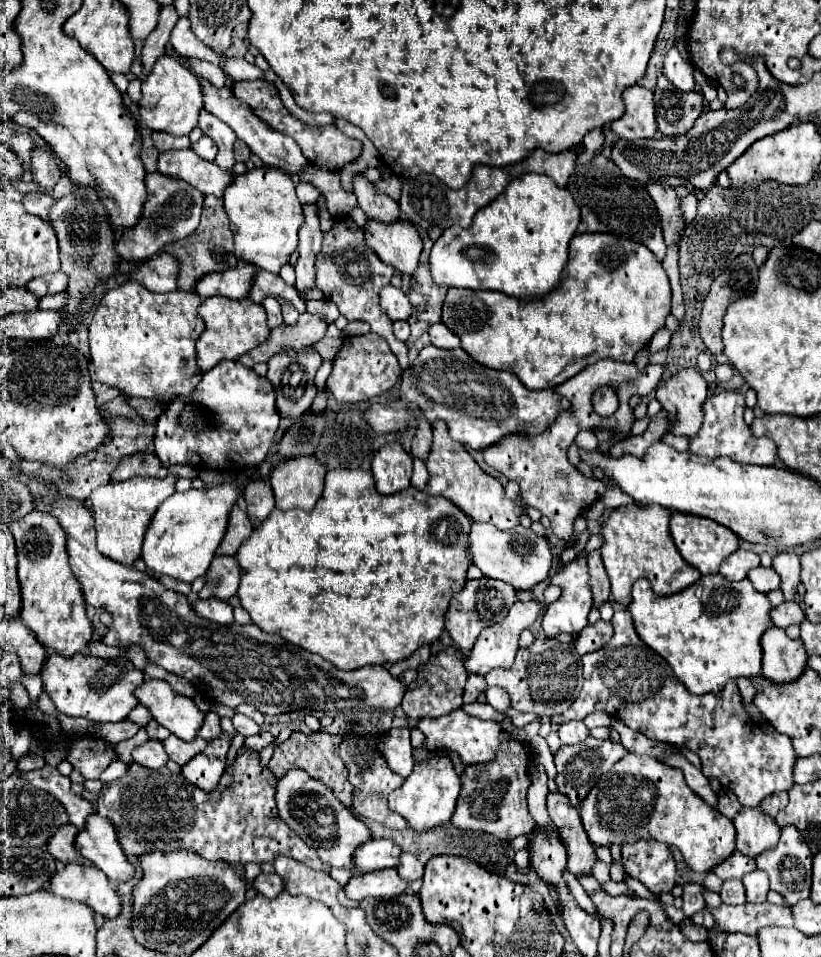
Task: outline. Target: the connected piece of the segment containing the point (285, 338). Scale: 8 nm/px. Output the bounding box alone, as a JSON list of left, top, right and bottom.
[239,313,329,367]

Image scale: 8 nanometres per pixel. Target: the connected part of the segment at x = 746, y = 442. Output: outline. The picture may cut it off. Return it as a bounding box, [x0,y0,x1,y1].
[689,391,777,465]

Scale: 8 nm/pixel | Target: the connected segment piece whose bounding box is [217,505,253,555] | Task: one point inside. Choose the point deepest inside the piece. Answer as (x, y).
(239, 527)

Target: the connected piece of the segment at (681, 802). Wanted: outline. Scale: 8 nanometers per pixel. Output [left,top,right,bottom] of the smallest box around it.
[579,753,735,873]

